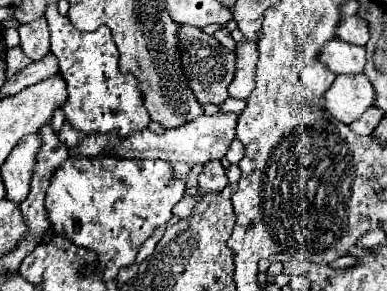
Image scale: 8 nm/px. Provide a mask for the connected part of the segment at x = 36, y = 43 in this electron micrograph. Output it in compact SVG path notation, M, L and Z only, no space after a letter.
M46 17L20 25L18 31L20 31L20 47L32 61L40 61L44 55L50 53L50 31Z

